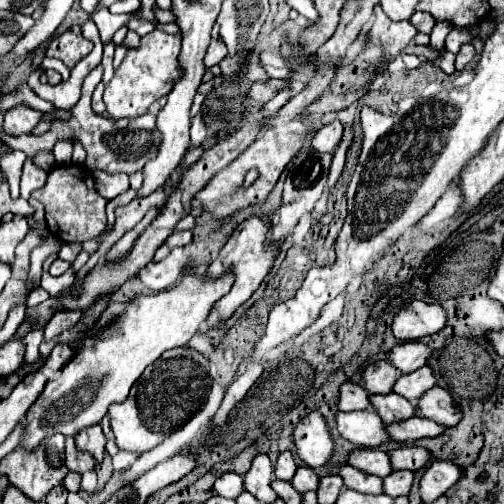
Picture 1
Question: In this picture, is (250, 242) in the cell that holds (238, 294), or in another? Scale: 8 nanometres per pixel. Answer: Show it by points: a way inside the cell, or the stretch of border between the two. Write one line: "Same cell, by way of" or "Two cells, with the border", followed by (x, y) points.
Same cell, by way of (257, 255)

